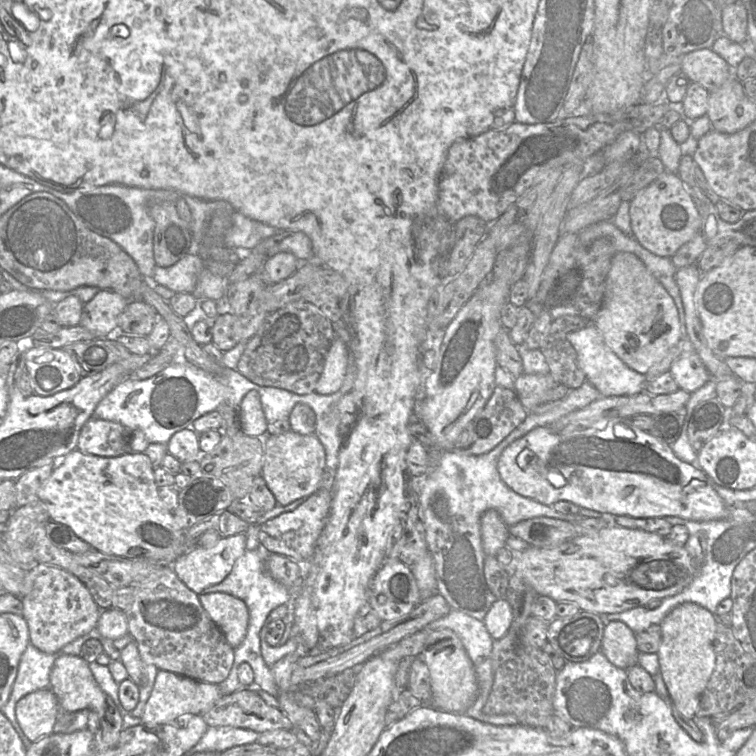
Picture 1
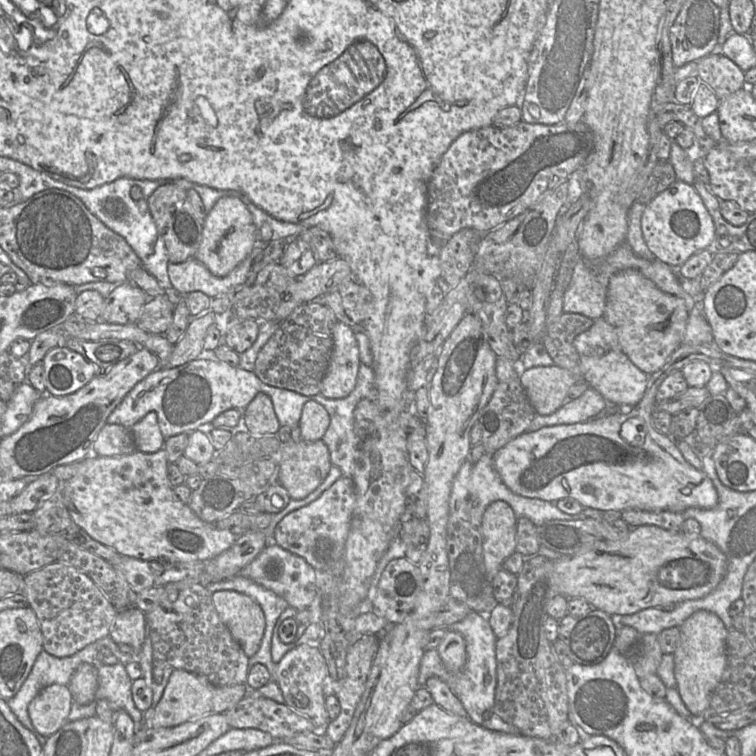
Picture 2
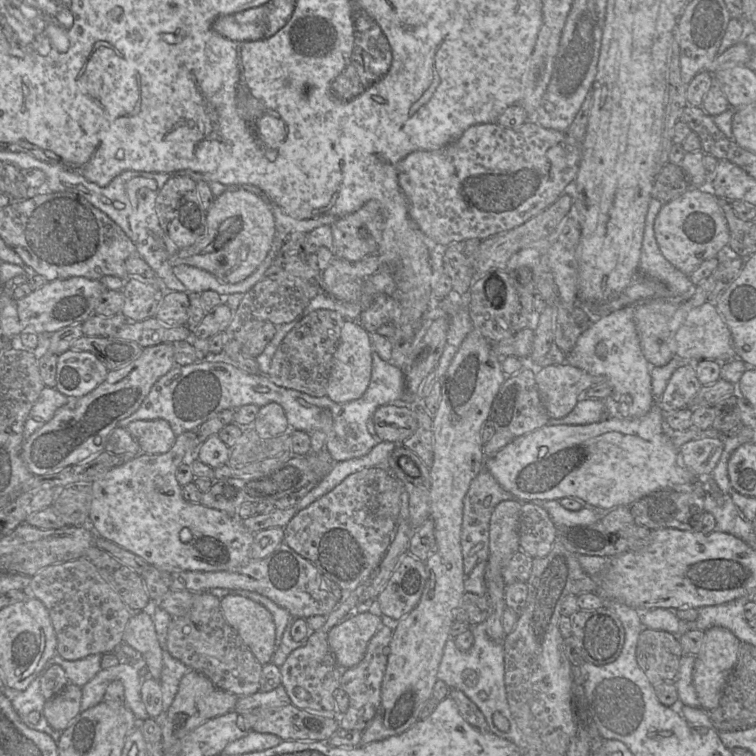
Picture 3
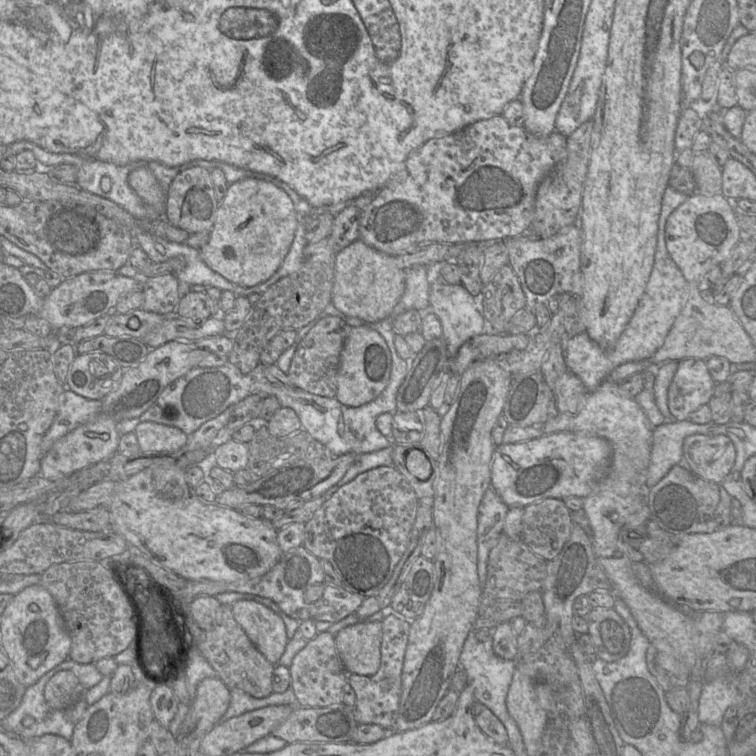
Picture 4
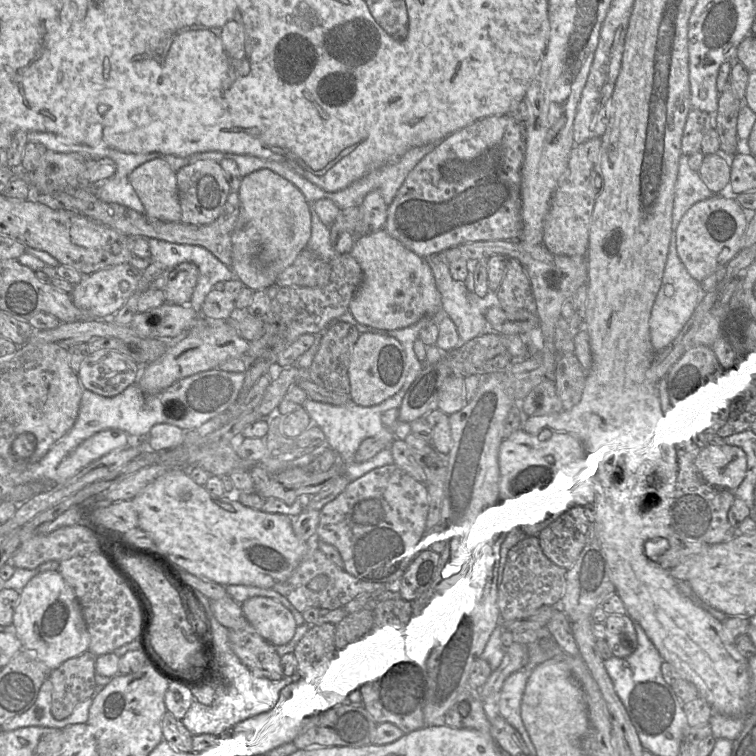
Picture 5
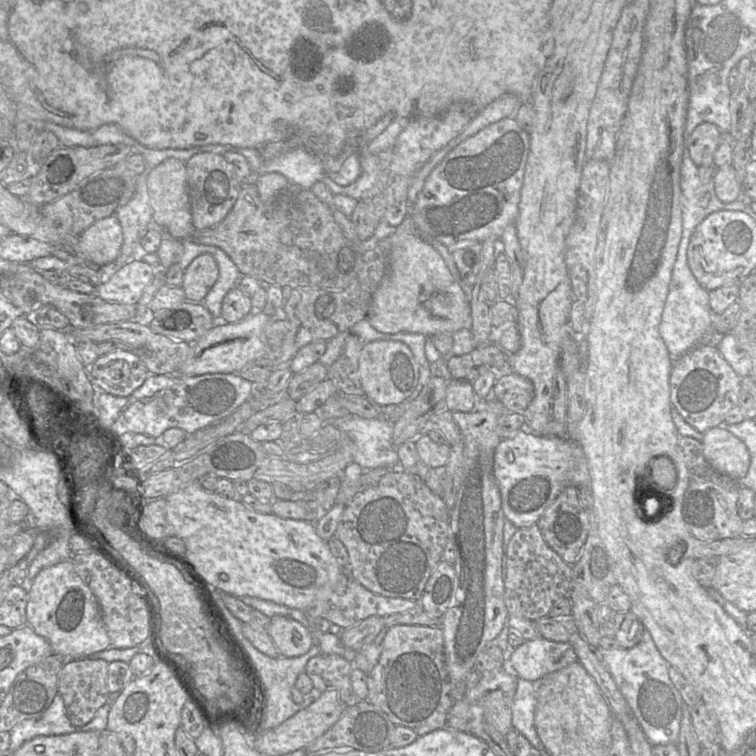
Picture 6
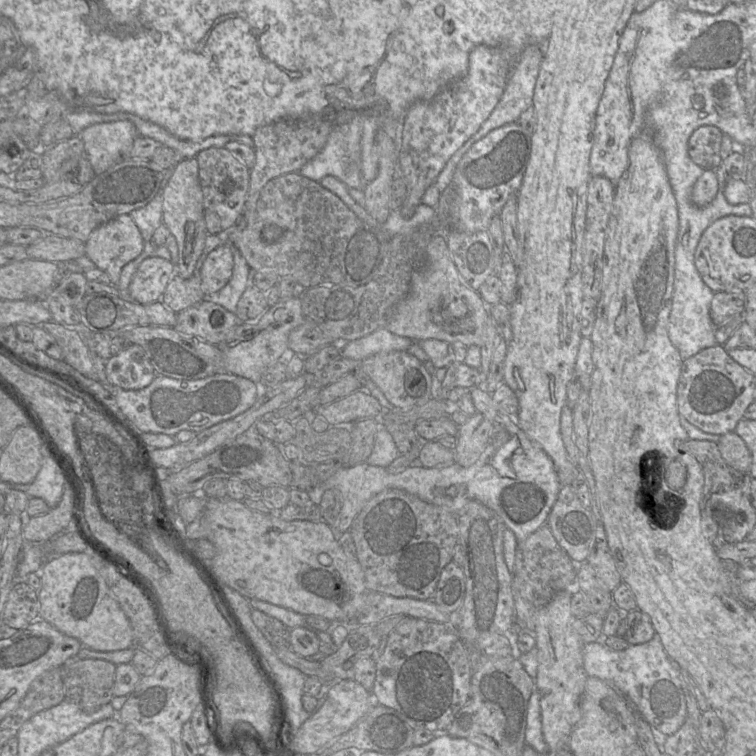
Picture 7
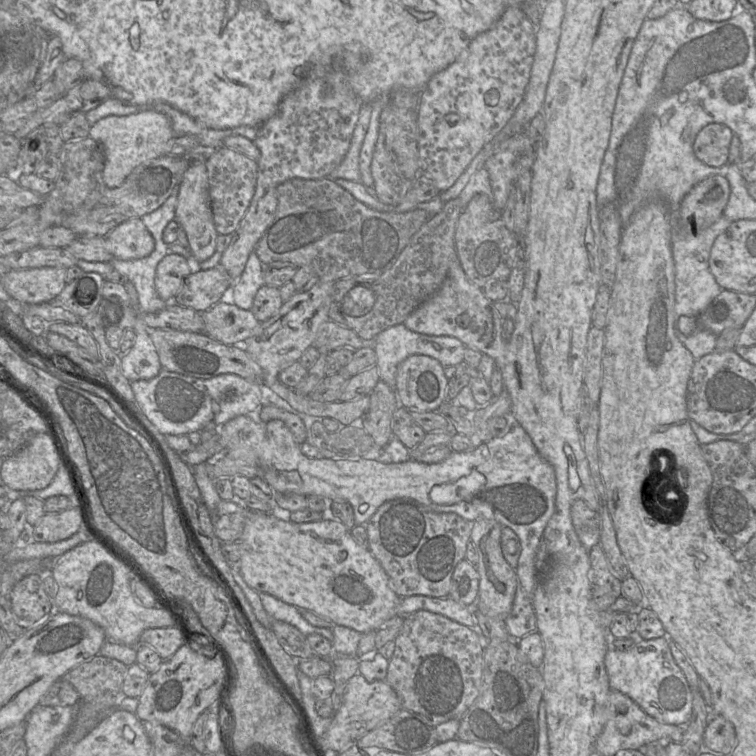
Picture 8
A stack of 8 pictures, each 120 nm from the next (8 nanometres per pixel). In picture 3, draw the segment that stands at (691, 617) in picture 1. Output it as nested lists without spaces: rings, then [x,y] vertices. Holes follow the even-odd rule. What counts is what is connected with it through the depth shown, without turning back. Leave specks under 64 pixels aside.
[[[715,626],[704,632],[702,645],[695,657],[693,667],[693,685],[700,707],[707,712],[717,708],[719,701],[735,664],[741,641],[728,629]]]

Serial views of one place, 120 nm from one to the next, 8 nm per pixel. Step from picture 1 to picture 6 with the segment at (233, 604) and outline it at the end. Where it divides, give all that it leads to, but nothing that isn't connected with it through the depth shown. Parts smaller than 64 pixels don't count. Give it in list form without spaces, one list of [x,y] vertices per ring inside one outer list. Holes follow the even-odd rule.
[[[275,615],[271,617],[267,633],[280,654],[287,658],[302,656],[313,645],[309,630],[286,616]]]

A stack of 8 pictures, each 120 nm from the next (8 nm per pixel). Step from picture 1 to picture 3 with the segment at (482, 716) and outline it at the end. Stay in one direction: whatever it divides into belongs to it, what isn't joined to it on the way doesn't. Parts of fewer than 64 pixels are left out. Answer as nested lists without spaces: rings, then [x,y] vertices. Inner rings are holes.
[[[484,623],[471,625],[469,629],[474,637],[472,647],[467,651],[460,651],[449,638],[444,647],[444,653],[438,668],[437,678],[444,681],[450,688],[463,692],[484,714],[489,726],[489,732],[513,742],[521,750],[525,749],[525,742],[512,717],[504,681],[504,648],[502,642],[492,640],[485,629]],[[499,712],[506,717],[510,723],[509,730],[501,731],[492,720],[494,713]]]

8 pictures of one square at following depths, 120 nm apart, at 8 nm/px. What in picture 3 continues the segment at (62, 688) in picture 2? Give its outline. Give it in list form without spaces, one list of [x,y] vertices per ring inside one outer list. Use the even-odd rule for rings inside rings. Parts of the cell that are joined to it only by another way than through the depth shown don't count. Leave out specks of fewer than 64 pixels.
[[[67,684],[61,692],[46,700],[43,713],[49,725],[62,732],[81,713],[81,687]]]

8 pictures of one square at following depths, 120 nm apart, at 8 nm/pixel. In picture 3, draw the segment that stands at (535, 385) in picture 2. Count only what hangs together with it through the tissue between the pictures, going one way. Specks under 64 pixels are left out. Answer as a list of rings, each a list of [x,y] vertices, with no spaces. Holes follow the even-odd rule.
[[[565,362],[538,368],[535,381],[550,419],[560,419],[574,409],[585,390],[607,382],[607,378],[592,376]]]

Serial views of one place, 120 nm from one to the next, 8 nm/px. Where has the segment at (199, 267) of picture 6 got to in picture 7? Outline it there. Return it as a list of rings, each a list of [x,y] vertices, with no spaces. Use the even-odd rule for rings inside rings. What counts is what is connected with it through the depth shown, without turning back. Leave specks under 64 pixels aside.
[[[226,243],[212,250],[199,271],[201,288],[205,296],[222,289],[230,280],[234,267],[232,245]]]

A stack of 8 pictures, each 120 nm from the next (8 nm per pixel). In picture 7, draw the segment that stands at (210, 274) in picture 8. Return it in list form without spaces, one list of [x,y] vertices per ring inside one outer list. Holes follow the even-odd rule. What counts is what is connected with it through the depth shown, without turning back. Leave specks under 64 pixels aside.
[[[199,274],[183,279],[174,276],[168,283],[161,302],[177,313],[205,299]]]

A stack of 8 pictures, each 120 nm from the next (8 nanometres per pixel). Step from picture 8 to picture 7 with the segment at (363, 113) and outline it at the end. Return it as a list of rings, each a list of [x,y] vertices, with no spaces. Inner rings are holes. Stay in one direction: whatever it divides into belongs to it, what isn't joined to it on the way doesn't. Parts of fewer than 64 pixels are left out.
[[[355,115],[341,125],[335,125],[322,150],[308,161],[298,172],[300,175],[319,182],[326,176],[333,176],[349,189],[363,190],[367,186],[361,170],[361,135],[363,115]]]

